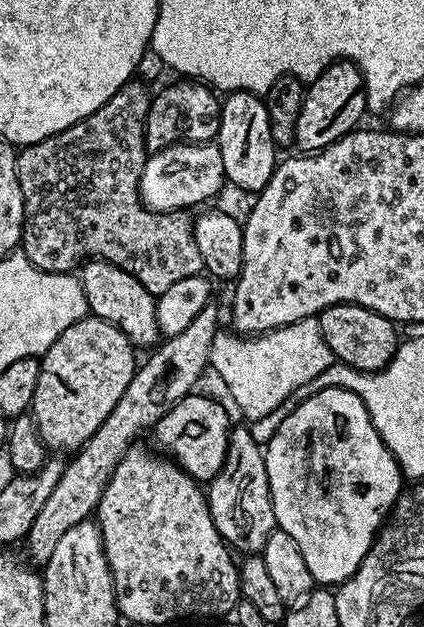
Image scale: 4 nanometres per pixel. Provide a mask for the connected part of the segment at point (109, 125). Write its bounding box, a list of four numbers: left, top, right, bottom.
[16,79,204,295]

